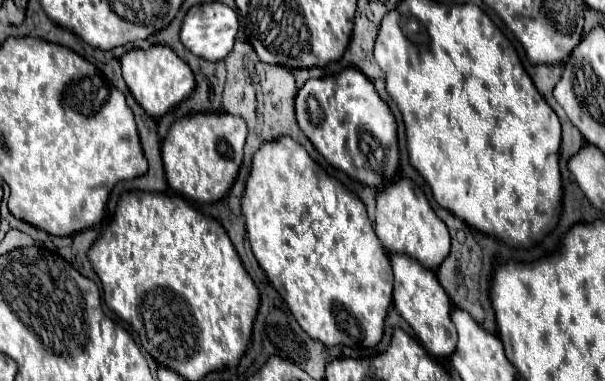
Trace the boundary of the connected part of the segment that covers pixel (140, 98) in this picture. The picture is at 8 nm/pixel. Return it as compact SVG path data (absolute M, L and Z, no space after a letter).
M155 44L149 50L139 50L139 48L129 50L121 58L121 68L129 92L135 96L141 108L153 118L163 116L169 108L189 98L195 88L195 76L191 68L169 46Z

